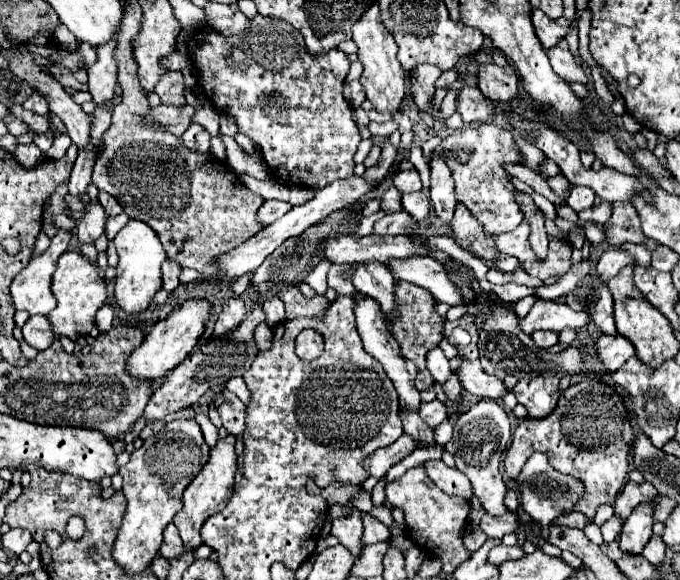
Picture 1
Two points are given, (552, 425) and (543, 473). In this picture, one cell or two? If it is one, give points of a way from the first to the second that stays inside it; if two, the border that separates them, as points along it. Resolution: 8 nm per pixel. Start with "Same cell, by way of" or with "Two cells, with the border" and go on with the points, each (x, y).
Two cells, with the border (516, 478), (519, 477), (523, 466), (535, 452), (544, 453), (547, 457), (547, 462), (556, 471), (571, 476)

